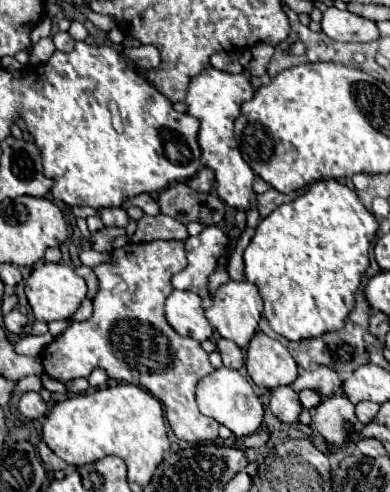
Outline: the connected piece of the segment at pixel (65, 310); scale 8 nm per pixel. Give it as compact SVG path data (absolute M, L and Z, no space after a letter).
M43 261L35 265L33 273L25 281L25 295L31 305L31 311L37 321L45 321L45 323L69 319L79 309L81 301L85 299L85 293L87 293L85 281L69 265L61 265L61 263Z

